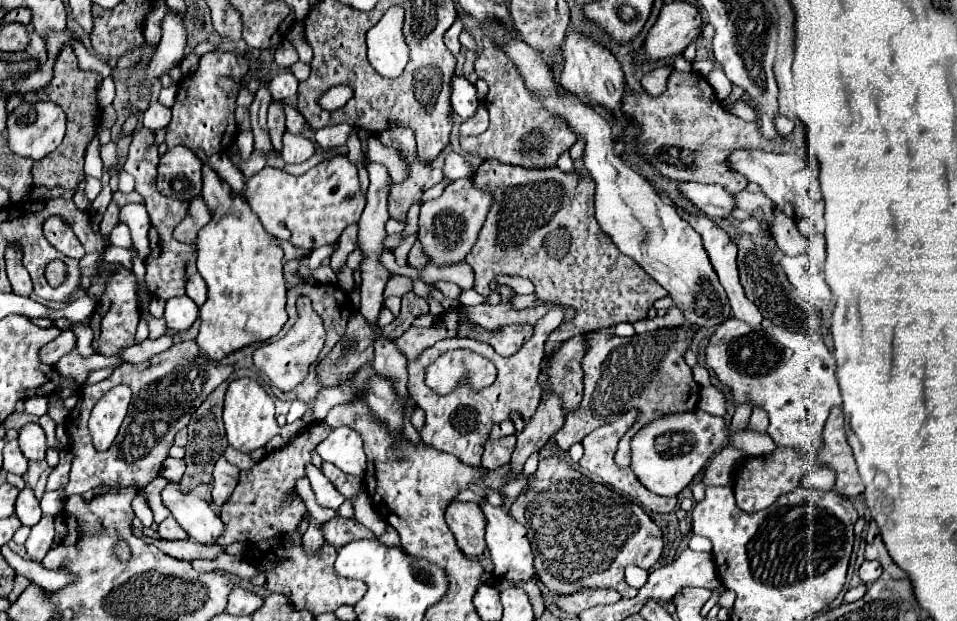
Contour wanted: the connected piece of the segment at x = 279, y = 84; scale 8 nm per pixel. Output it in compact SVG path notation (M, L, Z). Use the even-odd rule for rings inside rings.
M284 71L284 73L278 73L276 77L272 77L268 89L272 93L272 99L286 101L290 97L296 97L296 93L298 93L298 79L290 71Z

